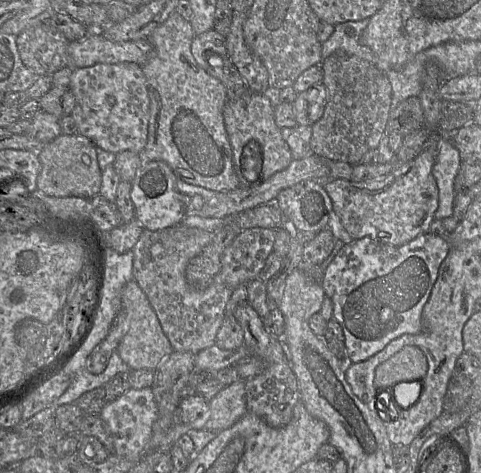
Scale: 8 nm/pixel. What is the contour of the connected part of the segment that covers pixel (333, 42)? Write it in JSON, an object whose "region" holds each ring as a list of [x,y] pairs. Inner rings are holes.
{"region":[[[369,19],[347,21],[334,26],[331,36],[322,44],[322,61],[328,56],[342,50],[349,55],[355,55],[373,64],[382,63],[370,48],[360,43],[360,36],[367,27]]]}

